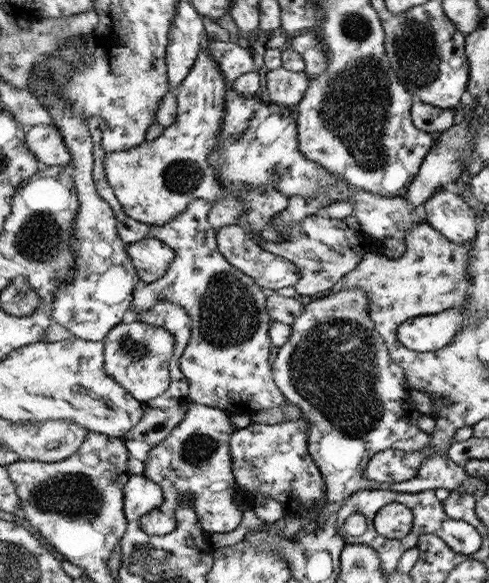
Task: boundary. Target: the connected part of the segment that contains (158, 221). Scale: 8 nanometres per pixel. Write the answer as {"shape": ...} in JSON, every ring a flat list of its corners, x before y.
{"shape":[[205,32,197,60,189,75,181,81,174,124,164,128,162,134,150,142,144,141,134,149,110,151,105,155,105,176,113,186,113,192,125,213,143,224,164,225,196,199,213,205,229,195,210,159,221,137,228,83,208,45,210,37]]}

